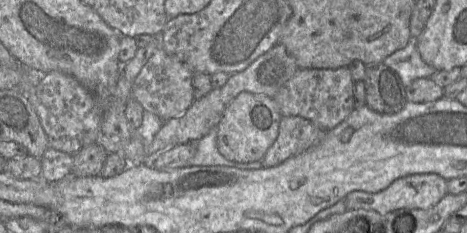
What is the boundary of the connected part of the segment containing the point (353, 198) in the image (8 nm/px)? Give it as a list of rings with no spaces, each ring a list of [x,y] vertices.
[[[413,174],[395,180],[377,193],[350,192],[344,202],[352,210],[374,210],[380,214],[399,209],[430,209],[448,194],[447,180],[434,174]]]

